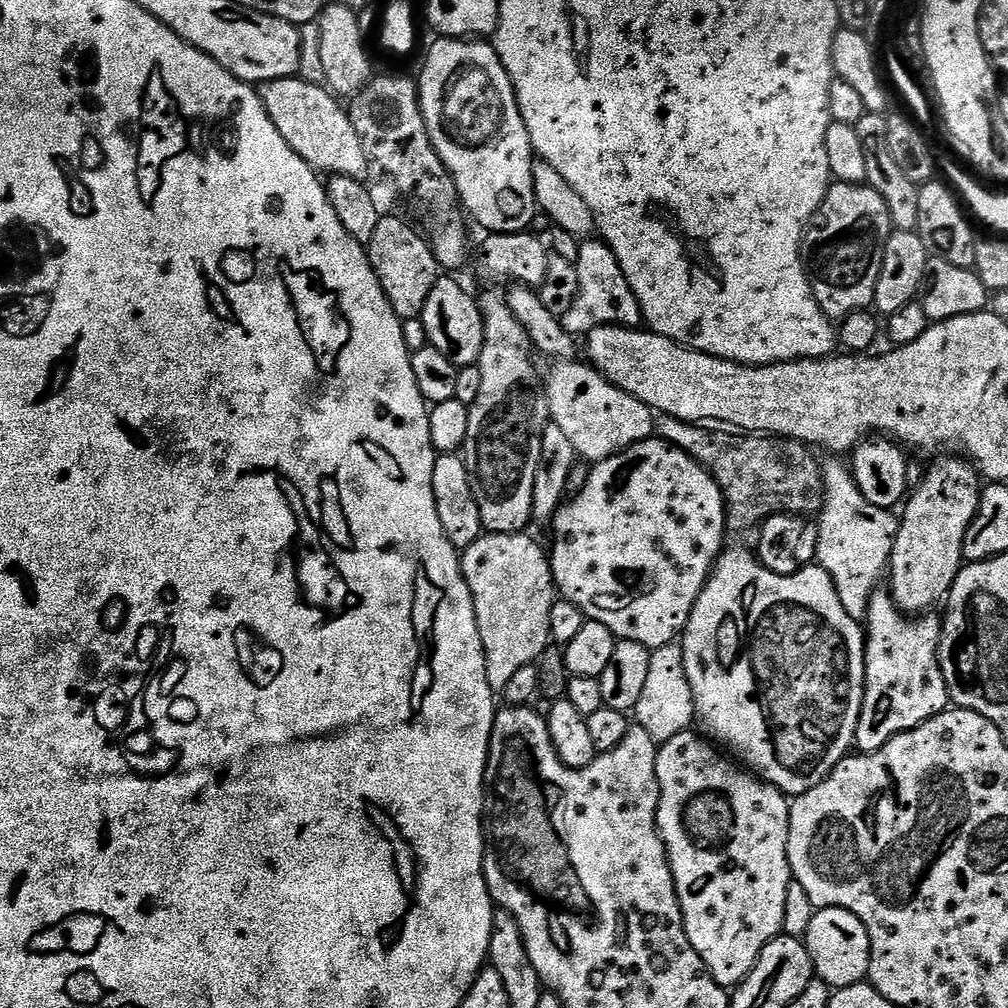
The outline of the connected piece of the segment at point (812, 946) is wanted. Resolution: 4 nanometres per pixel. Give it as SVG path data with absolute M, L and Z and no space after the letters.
M841 908L813 911L810 926L802 937L812 959L812 971L829 989L849 988L867 977L870 966L870 938L866 926L854 914Z

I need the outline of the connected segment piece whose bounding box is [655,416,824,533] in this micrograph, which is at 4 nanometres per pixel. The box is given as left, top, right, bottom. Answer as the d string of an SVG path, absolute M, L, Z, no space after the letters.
M660 416L655 421L655 435L694 458L716 479L724 495L726 528L729 533L740 532L743 528L755 529L764 522L759 520L777 514L808 518L811 512L812 515L819 513L824 504L821 461L816 461L811 456L813 453L796 440L744 432L738 426L730 426L726 422L689 422L673 416Z

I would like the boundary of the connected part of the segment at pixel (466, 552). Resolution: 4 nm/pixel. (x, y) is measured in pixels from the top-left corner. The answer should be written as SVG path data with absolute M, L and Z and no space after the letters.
M490 532L463 549L460 569L474 602L486 658L486 678L493 693L503 694L514 673L522 666L535 664L550 645L554 585L549 553L524 532Z

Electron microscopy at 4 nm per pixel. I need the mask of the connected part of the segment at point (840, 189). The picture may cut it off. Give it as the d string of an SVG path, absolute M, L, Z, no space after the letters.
M839 182L829 187L823 202L805 227L803 238L800 239L800 260L804 263L804 272L808 275L818 306L833 321L839 322L852 312L867 309L872 304L874 286L880 269L880 249L884 246L889 228L886 204L873 188L864 184Z

